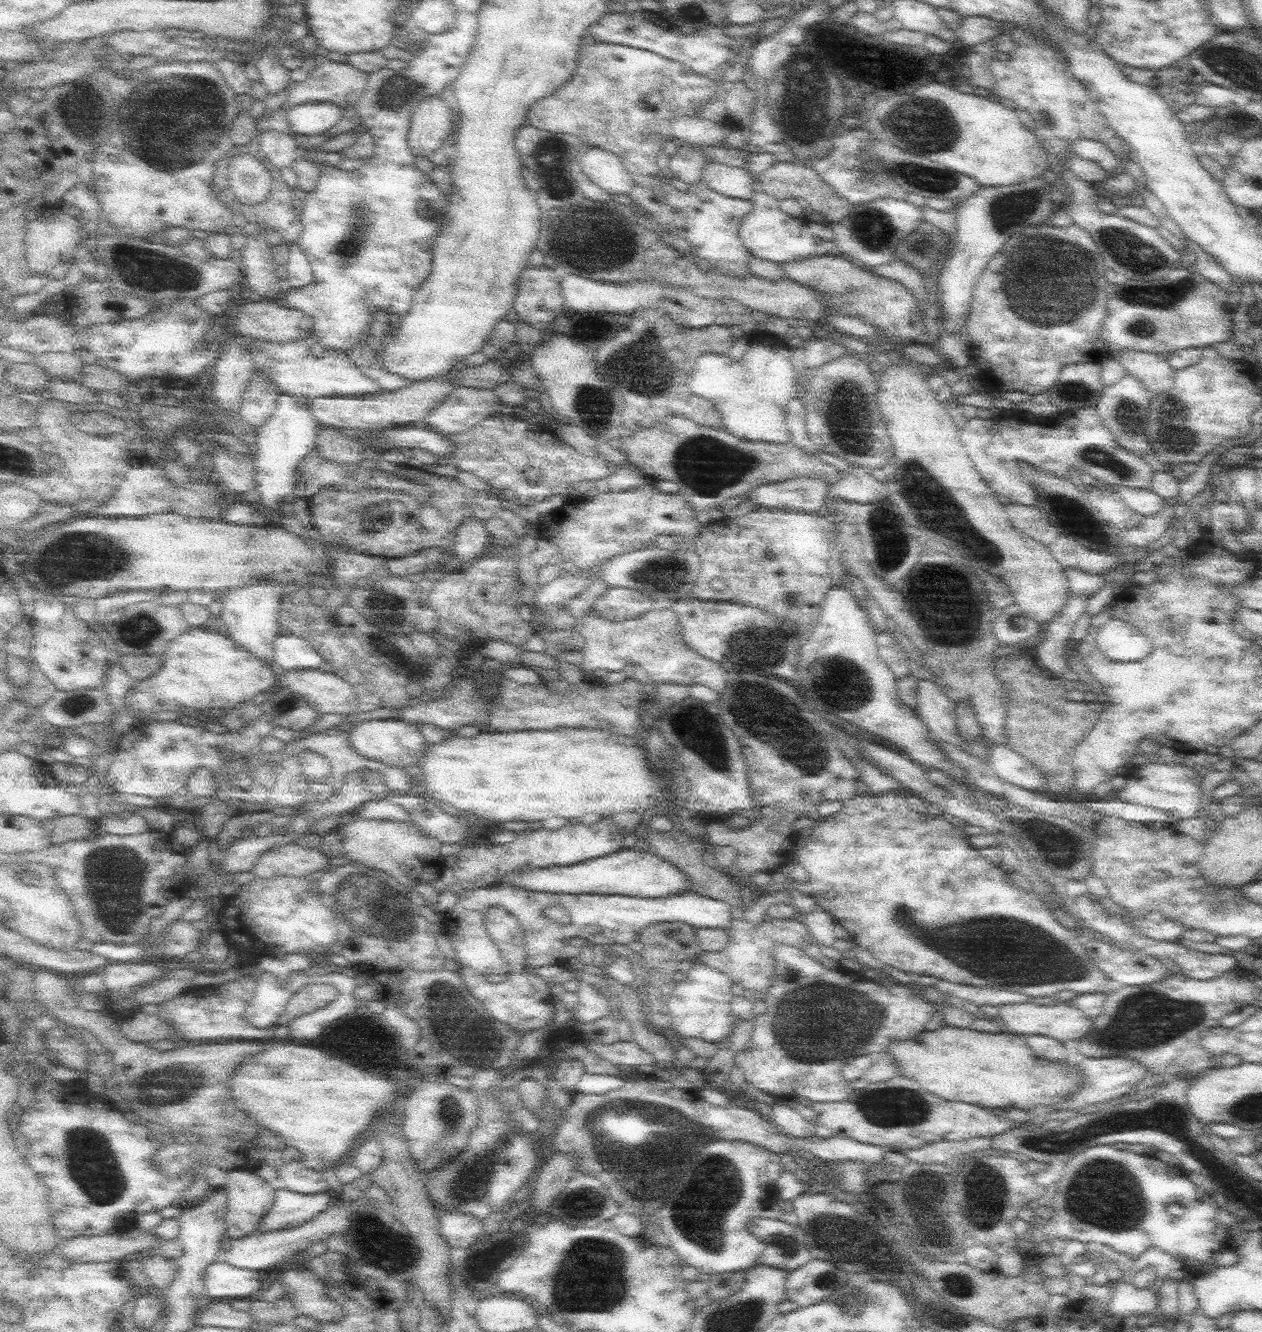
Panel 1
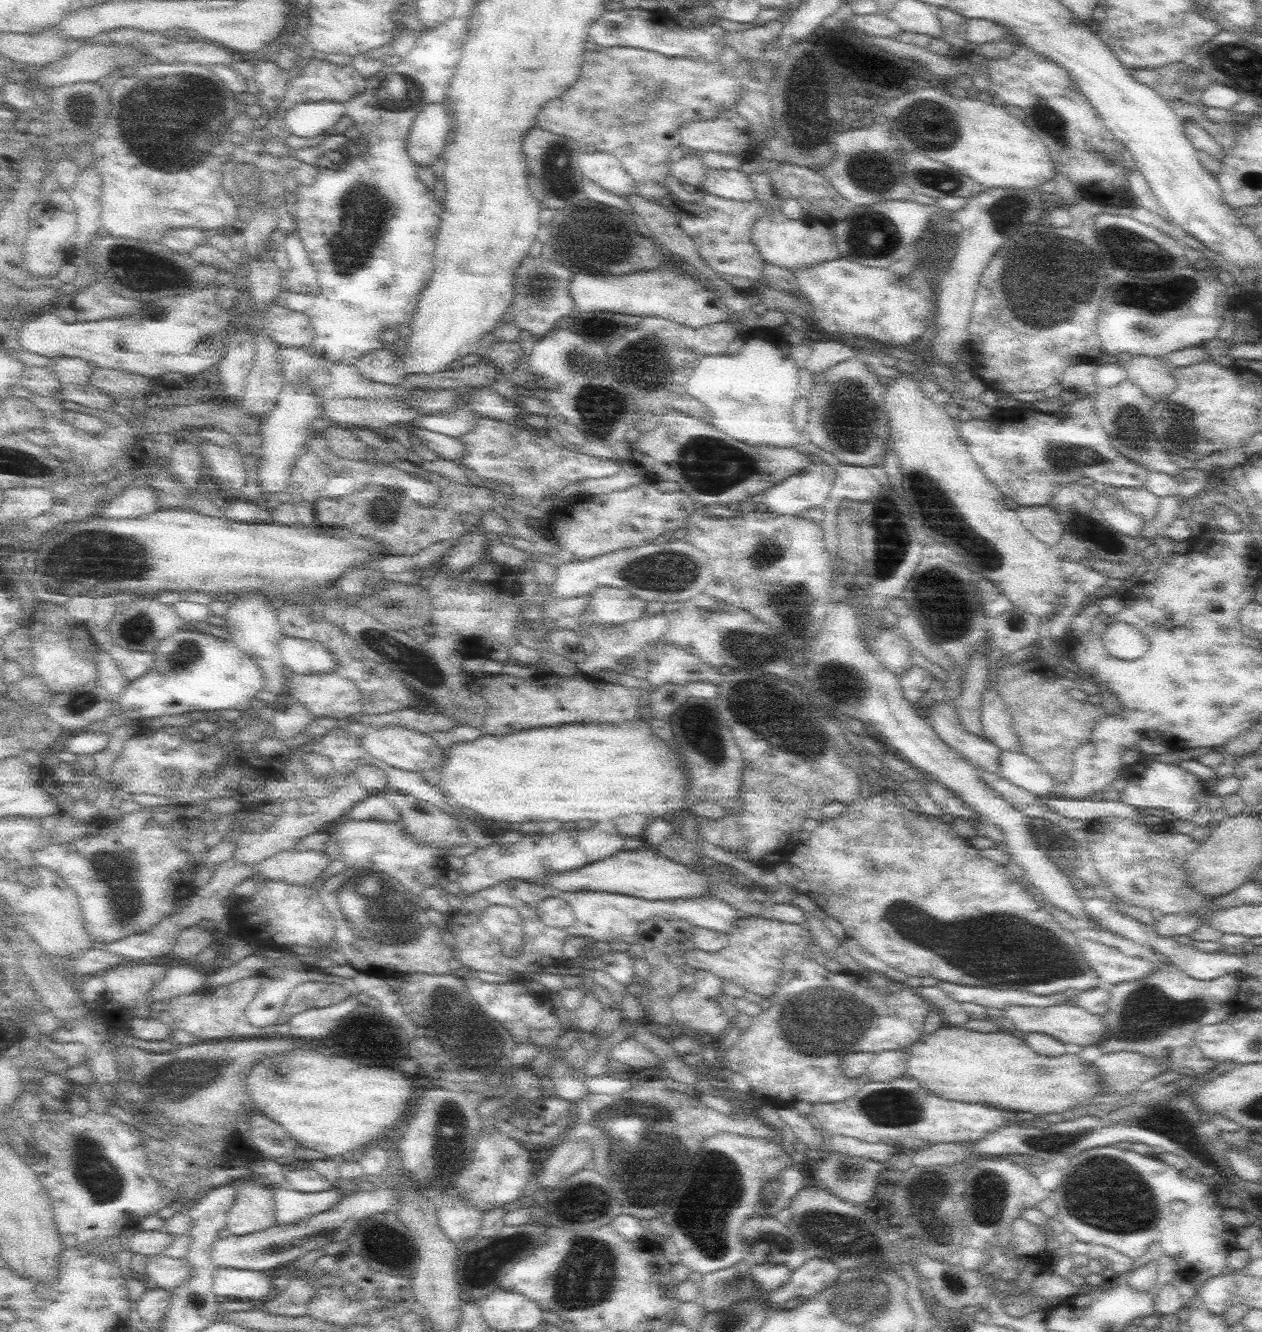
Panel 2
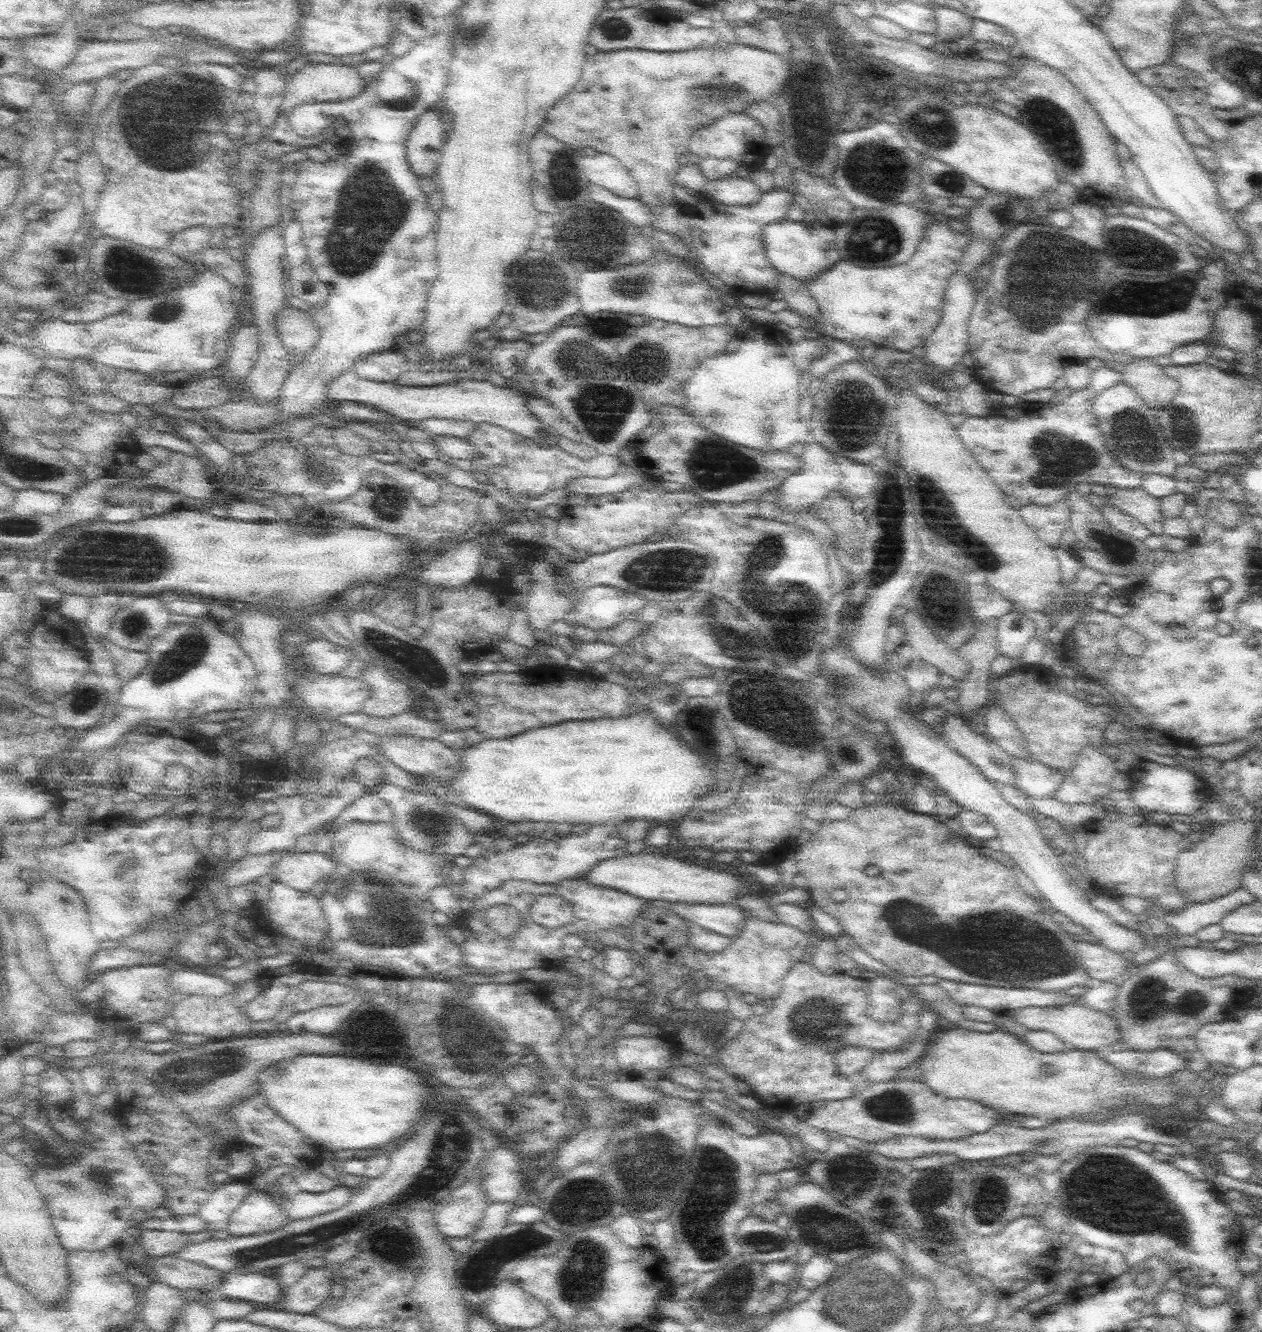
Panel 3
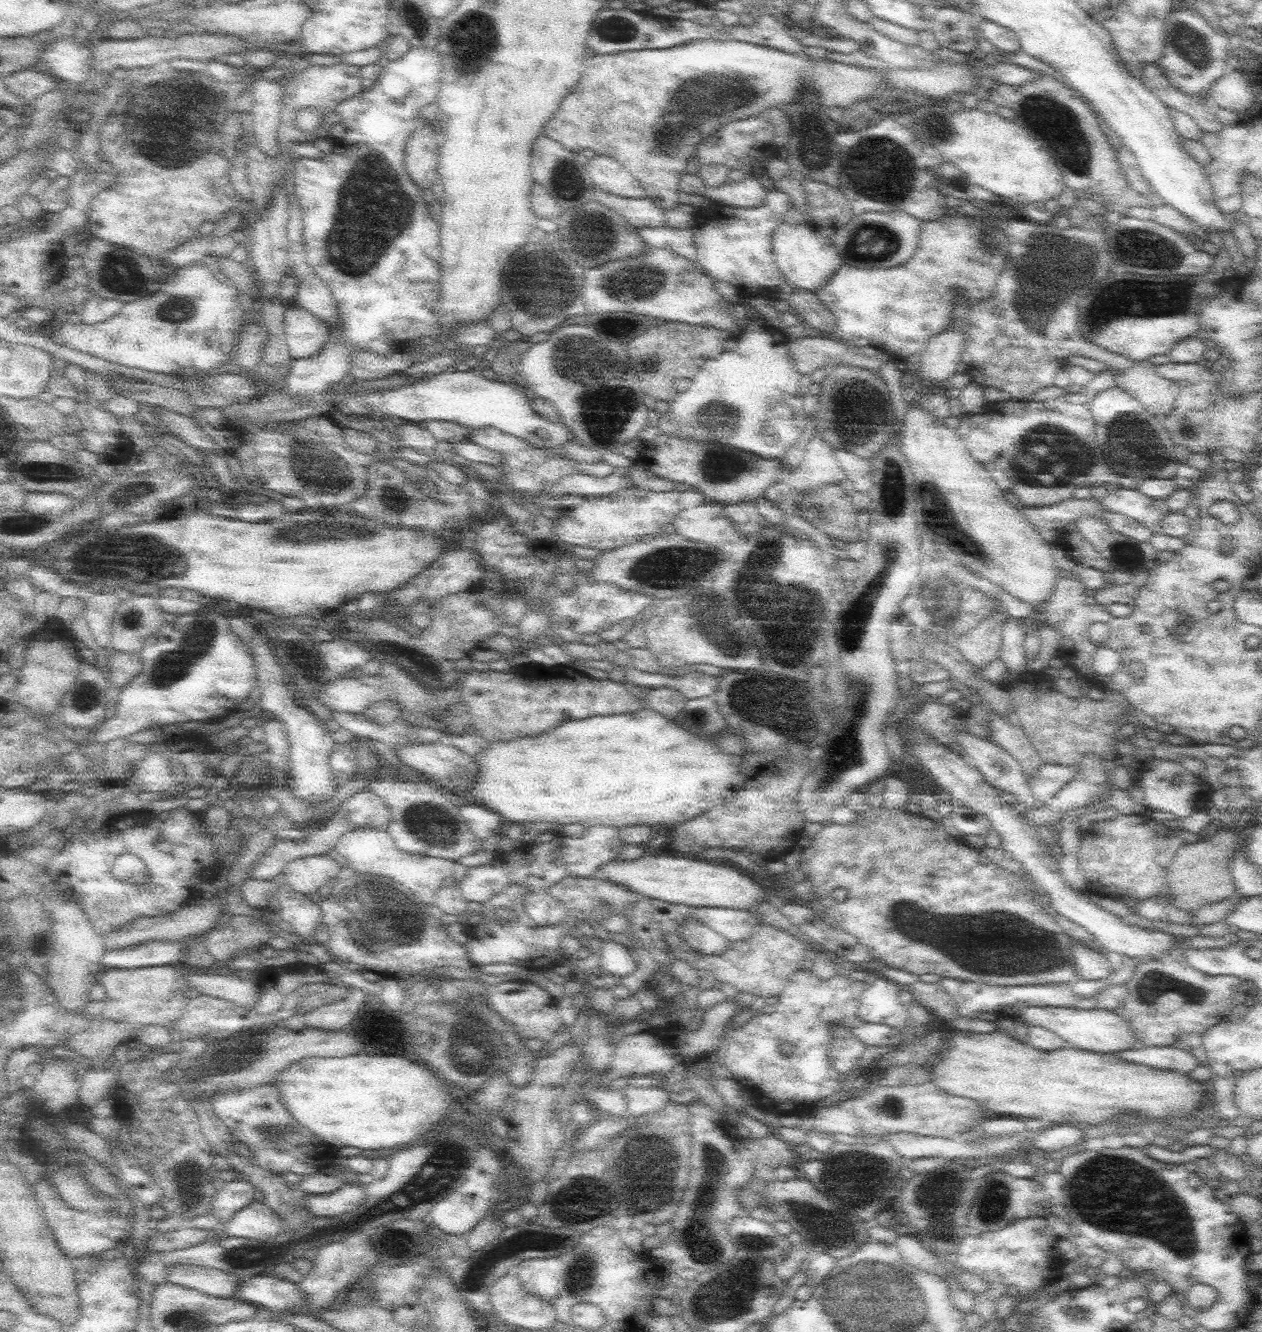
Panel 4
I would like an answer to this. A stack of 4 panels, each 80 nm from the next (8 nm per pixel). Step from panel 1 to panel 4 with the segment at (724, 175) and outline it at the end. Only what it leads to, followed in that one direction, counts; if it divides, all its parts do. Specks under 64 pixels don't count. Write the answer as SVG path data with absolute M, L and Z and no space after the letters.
M747 178L742 181L728 179L718 188L707 188L705 194L710 203L721 203L727 207L754 209L766 202L767 187L759 179Z

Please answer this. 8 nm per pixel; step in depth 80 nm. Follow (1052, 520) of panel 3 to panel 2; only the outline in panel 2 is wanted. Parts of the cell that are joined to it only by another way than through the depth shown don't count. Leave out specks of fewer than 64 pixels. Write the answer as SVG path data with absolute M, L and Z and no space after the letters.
M1019 506L1016 512L1026 530L1048 546L1055 546L1064 534L1060 515L1049 506Z

